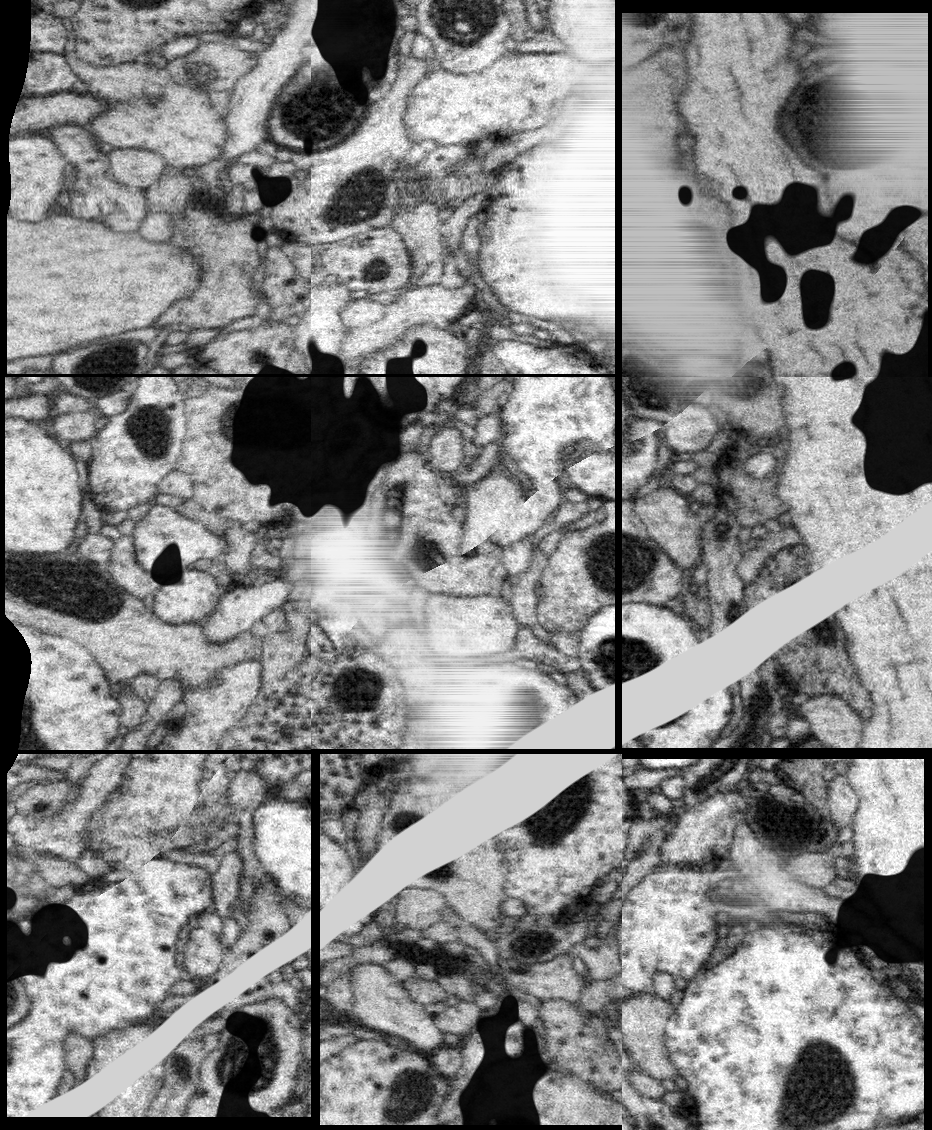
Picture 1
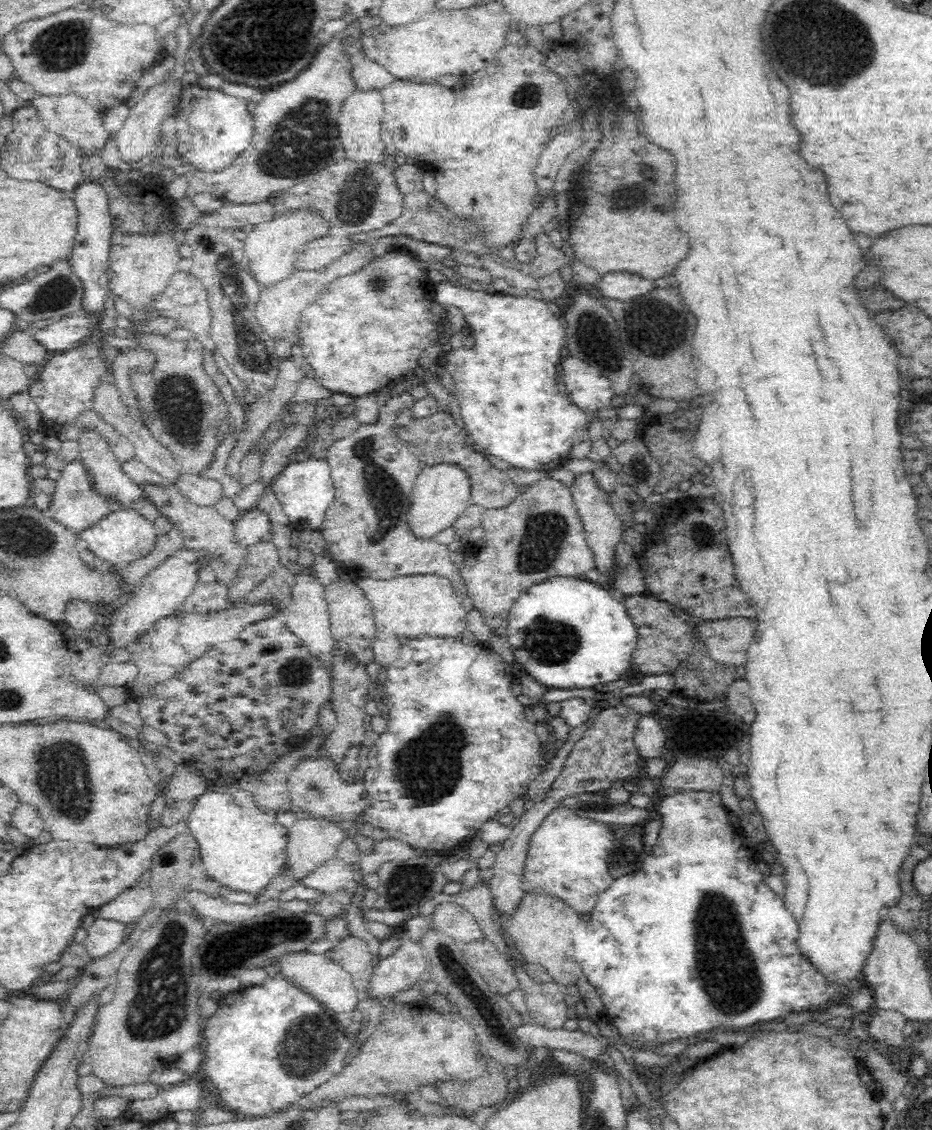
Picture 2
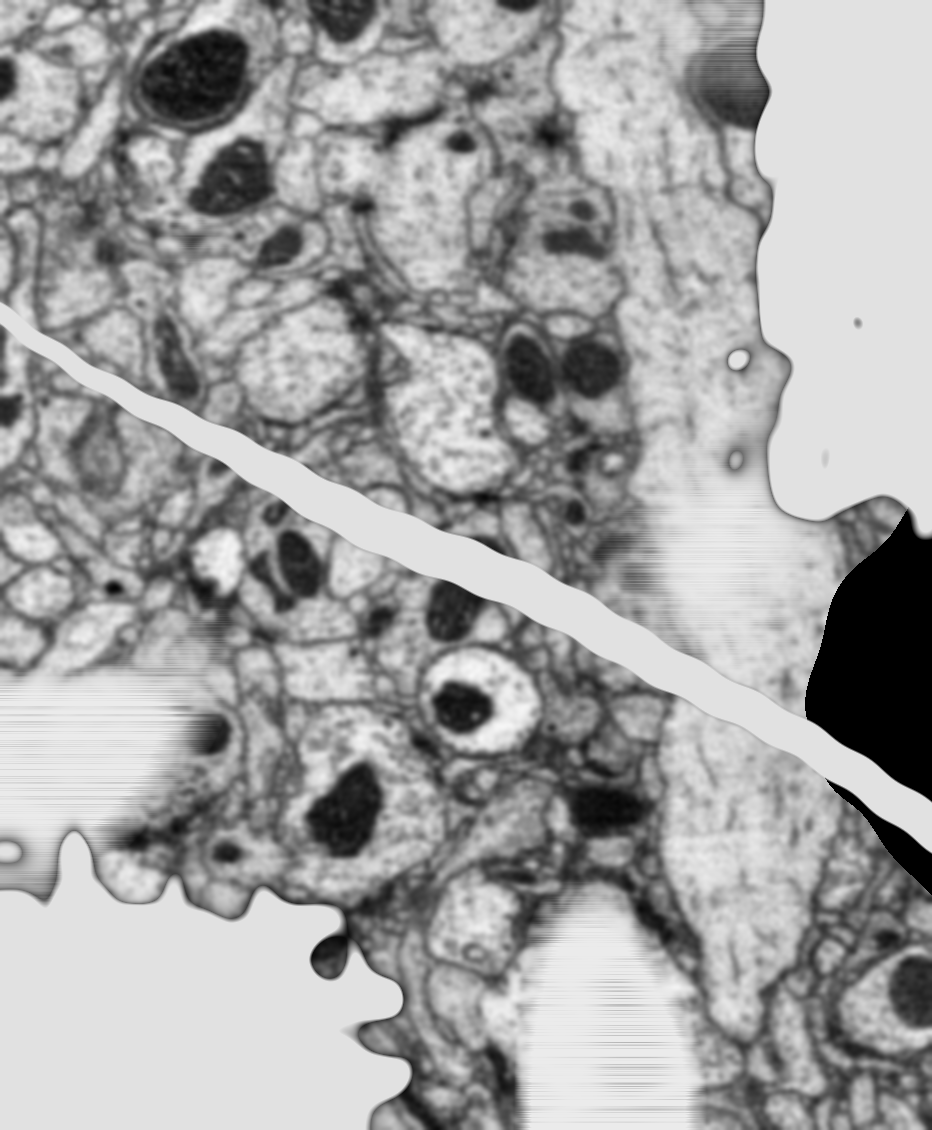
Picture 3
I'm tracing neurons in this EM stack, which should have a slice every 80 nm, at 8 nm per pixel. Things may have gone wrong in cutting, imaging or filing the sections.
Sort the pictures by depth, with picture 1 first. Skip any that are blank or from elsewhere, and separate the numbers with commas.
1, 3, 2

